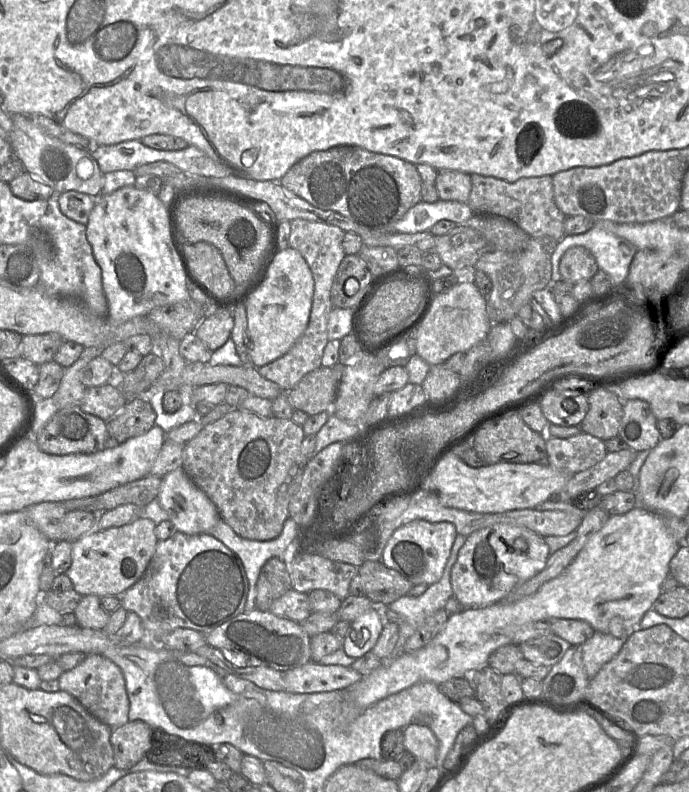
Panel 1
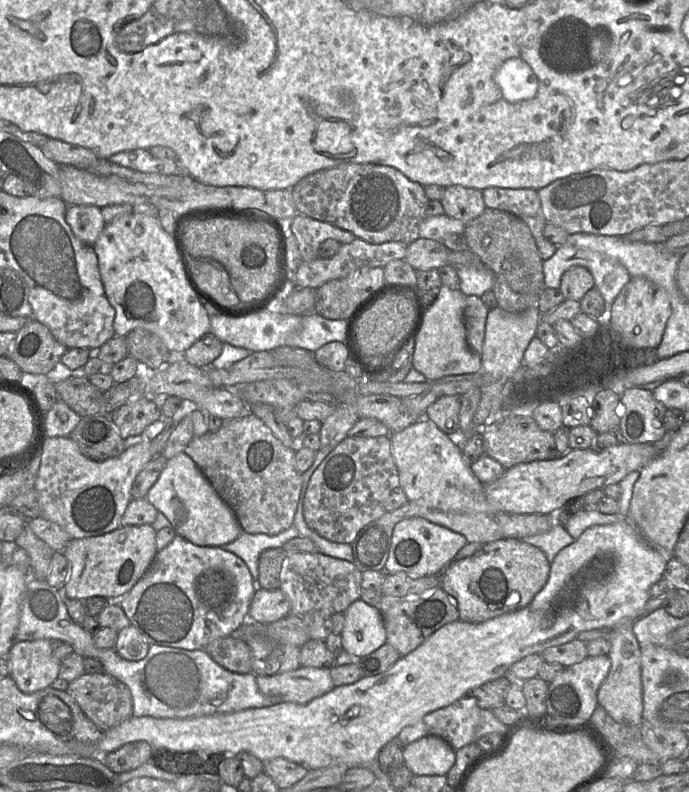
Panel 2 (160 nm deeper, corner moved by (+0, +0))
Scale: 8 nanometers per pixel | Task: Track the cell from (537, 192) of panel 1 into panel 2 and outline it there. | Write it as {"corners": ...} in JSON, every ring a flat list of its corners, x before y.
{"corners":[[487,187,482,190,482,194,487,208,511,213,527,224,543,260,553,256,557,246,543,234,547,221,537,189]]}

